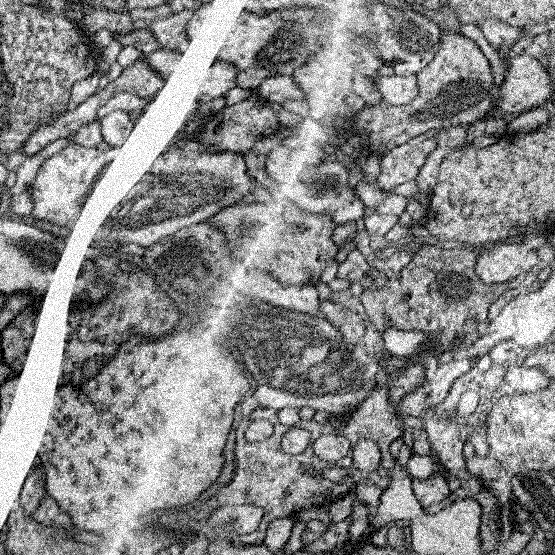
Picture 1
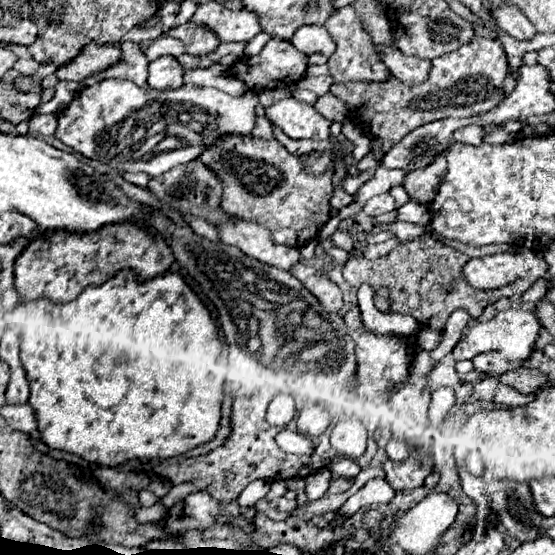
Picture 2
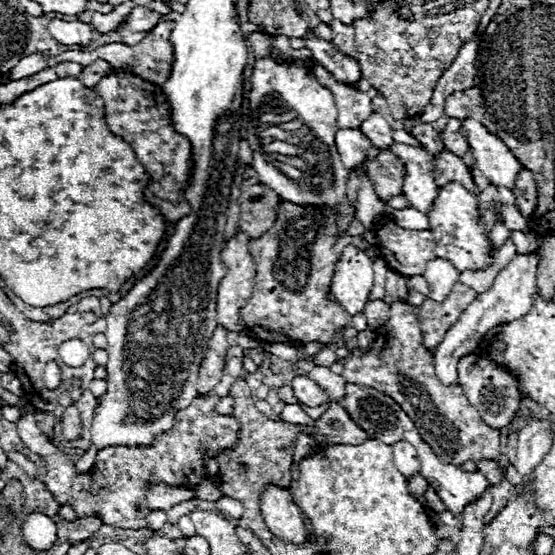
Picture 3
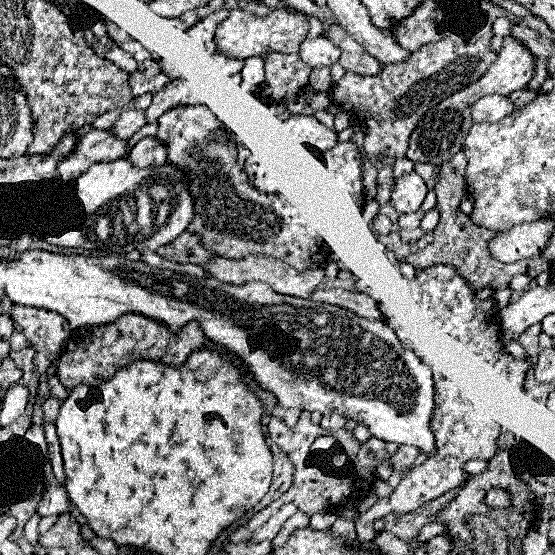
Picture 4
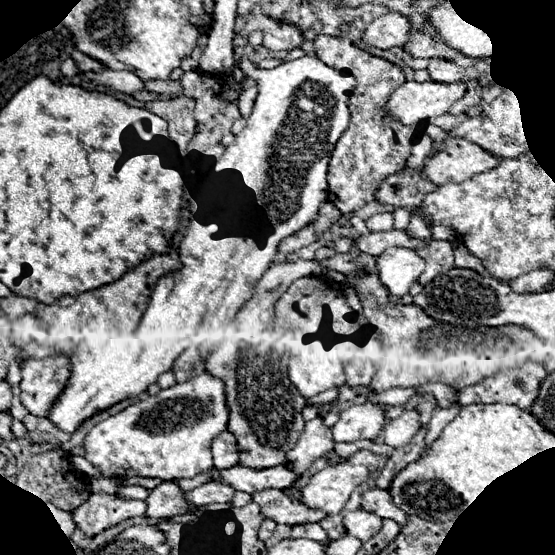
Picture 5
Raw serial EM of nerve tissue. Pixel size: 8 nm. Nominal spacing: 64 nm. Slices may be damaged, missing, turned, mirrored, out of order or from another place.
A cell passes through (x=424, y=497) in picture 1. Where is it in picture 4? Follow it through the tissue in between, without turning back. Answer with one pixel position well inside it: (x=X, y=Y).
(x=467, y=424)

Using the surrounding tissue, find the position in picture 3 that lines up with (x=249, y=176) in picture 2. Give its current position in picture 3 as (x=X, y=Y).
(x=290, y=261)

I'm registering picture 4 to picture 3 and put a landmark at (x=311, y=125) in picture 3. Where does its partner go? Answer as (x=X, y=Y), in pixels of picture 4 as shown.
(x=123, y=187)

